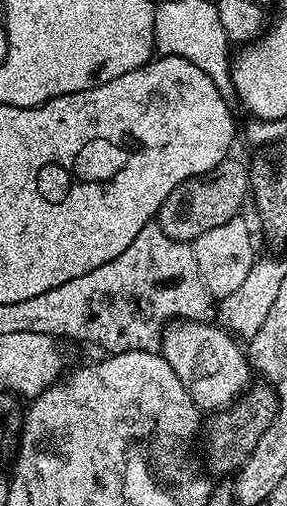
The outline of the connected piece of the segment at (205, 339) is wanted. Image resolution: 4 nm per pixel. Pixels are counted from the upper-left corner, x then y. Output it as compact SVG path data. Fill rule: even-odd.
M181 320L164 328L161 355L167 359L169 366L173 366L173 374L181 378L198 408L222 410L240 399L253 380L253 369L238 343L240 341L232 333L214 323Z

